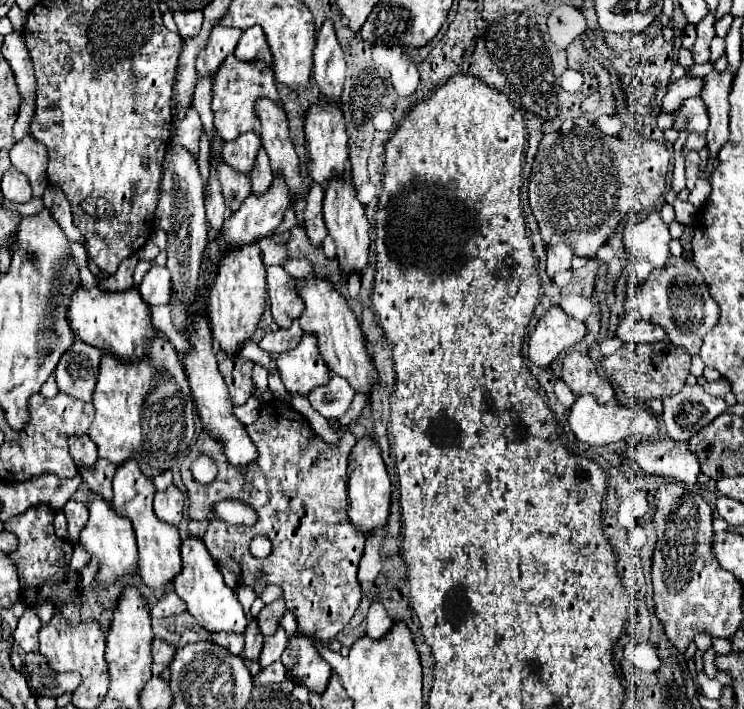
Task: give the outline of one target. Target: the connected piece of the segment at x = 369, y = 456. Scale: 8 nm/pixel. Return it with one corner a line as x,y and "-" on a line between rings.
372,436
358,440
352,448
348,464
348,518
364,534
370,534
374,528
386,524
390,514
390,476
386,472
378,442

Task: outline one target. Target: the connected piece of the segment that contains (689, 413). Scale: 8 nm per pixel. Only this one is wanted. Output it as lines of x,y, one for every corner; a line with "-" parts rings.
696,384
684,386
682,392
664,398
662,420
670,438
688,440
724,412
724,400
706,394
704,388

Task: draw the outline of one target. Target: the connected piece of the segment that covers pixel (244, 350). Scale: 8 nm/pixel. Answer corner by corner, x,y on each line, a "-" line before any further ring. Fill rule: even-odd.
246,340
242,344
242,348
234,354
234,358
244,358
244,360
252,360
252,362
260,362
266,370
274,370
276,368
276,362
272,362
270,354
268,352
262,352
252,340

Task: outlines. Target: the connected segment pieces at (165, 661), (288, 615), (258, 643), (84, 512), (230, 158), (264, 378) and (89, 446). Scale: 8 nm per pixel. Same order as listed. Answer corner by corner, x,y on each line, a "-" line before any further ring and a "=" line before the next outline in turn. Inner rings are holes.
160,638
152,640
152,674
154,676
160,676
162,670
170,666
174,652
176,652
176,648
170,646
168,642
164,642
=
288,610
285,611
280,625
284,628
288,639
291,638
297,632
297,623
294,615
=
250,616
248,620
250,620
250,622
248,622
248,628
246,628
246,632
244,632
244,638
246,638
244,654
246,654
246,658
250,658
250,660
258,660
260,650
262,650
262,640
264,640
264,636
262,636
262,632
260,632
260,628
258,628
258,620
256,620
254,616
=
70,500
62,512
66,514
68,518
68,540
70,542
78,542
78,536
80,536
80,530
82,526
88,522
88,508
86,504
82,502
76,502
76,500
=
244,132
236,140
226,142
224,162
238,172
250,174
258,148
260,148
260,134
258,132
=
255,364
253,367
252,381
258,392
264,392
268,388
268,373
260,364
=
72,436
72,440
68,440
70,444
70,452
76,464
94,464
98,460
96,454
96,444
92,444
90,436

